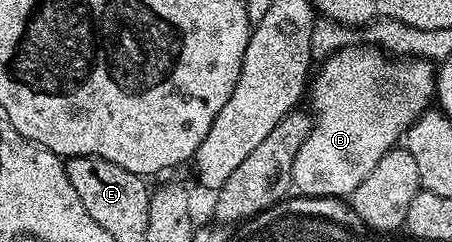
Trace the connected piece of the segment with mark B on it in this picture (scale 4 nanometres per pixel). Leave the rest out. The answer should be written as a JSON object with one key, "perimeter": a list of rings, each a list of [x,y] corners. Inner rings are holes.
{"perimeter":[[[349,45],[329,55],[319,64],[320,72],[318,67],[311,76],[306,99],[312,102],[312,132],[302,141],[292,170],[292,187],[301,196],[351,196],[382,156],[403,140],[412,122],[429,110],[436,94],[436,71],[428,60],[393,57],[371,45],[356,46]]]}

